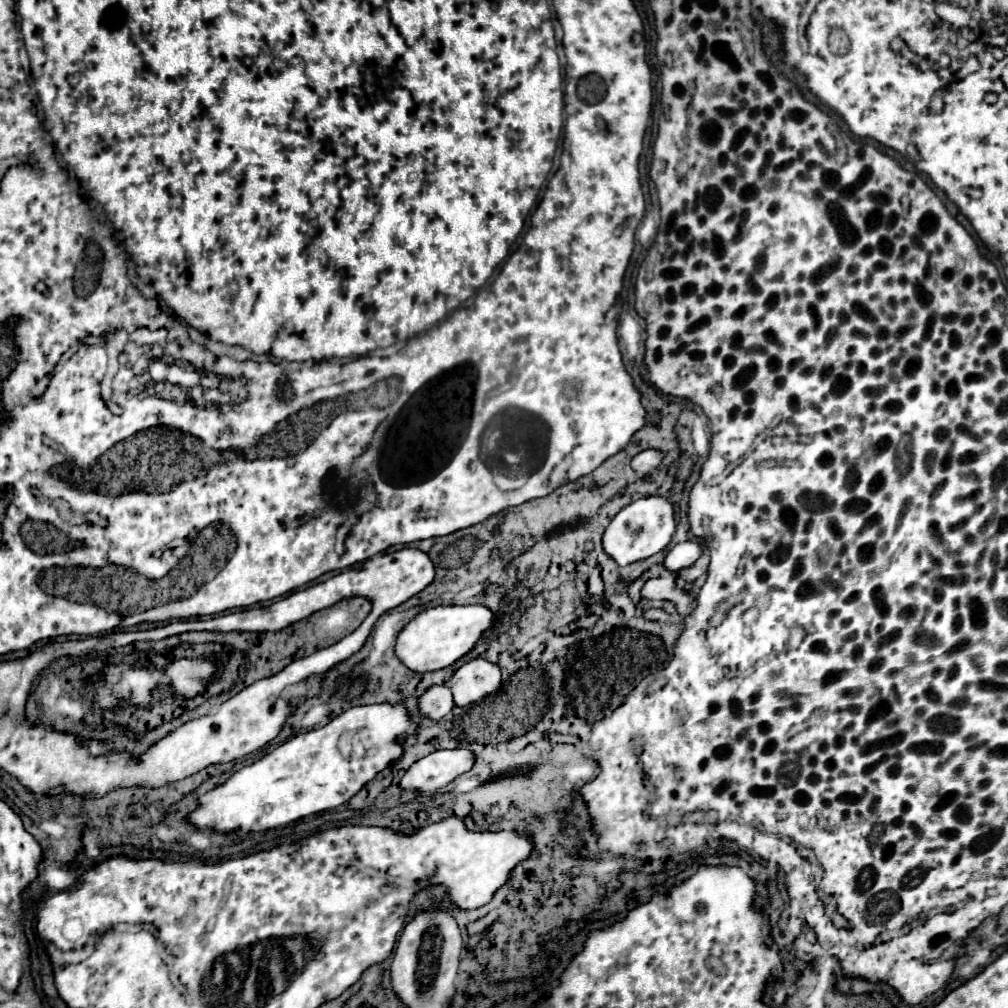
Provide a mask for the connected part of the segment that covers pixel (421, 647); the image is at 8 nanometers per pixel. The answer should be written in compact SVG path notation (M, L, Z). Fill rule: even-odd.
M482 604L476 606L436 606L420 612L398 634L396 656L414 672L432 672L452 666L466 656L476 642L492 628L494 612Z

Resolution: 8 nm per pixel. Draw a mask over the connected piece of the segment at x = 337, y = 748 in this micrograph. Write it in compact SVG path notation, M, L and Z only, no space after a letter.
M402 702L390 704L368 704L368 706L354 706L328 722L322 728L304 732L288 740L286 744L278 746L258 762L244 766L240 772L232 774L226 784L214 788L212 792L204 794L198 802L198 808L188 814L188 818L198 828L214 828L218 832L232 832L232 830L270 830L288 826L304 816L318 814L332 810L344 802L348 802L354 794L360 792L364 784L374 780L378 772L382 772L388 766L394 766L406 752L406 738L414 736L418 730L418 724L408 718L408 710Z

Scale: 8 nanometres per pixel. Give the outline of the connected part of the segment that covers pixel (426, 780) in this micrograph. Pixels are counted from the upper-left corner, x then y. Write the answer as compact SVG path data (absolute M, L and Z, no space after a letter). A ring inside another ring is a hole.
M466 746L454 750L436 750L426 758L414 762L406 770L400 786L404 790L414 790L414 792L436 792L454 778L472 770L474 762L476 756Z

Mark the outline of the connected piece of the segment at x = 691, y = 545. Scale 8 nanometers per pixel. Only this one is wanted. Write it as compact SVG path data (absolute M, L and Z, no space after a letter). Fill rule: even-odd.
M686 540L686 542L680 542L676 544L668 554L666 554L666 560L664 560L664 566L672 572L678 572L682 568L688 568L692 566L702 554L702 546L698 540Z

